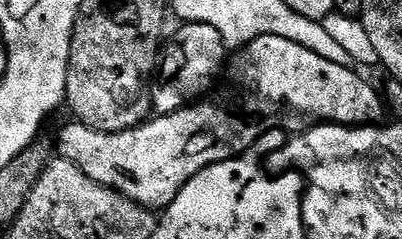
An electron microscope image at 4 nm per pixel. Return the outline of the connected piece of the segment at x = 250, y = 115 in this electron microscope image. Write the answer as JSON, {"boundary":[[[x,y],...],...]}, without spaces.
{"boundary":[[[261,36],[246,43],[240,50],[243,51],[235,59],[232,57],[226,67],[223,87],[221,82],[210,96],[184,106],[182,110],[152,117],[141,126],[116,134],[106,134],[89,128],[84,122],[71,120],[59,134],[58,157],[81,168],[81,172],[85,172],[85,176],[89,176],[89,180],[93,180],[98,186],[110,186],[131,202],[159,212],[179,195],[181,188],[185,188],[185,184],[193,180],[193,176],[213,164],[230,162],[231,159],[248,153],[254,147],[251,145],[258,138],[265,137],[270,130],[302,132],[320,124],[366,126],[378,123],[382,119],[379,117],[385,114],[385,102],[380,91],[378,94],[361,75],[354,74],[351,66],[333,64],[333,60],[325,60],[325,56],[317,56],[317,52],[293,40],[285,40],[285,36]]]}

